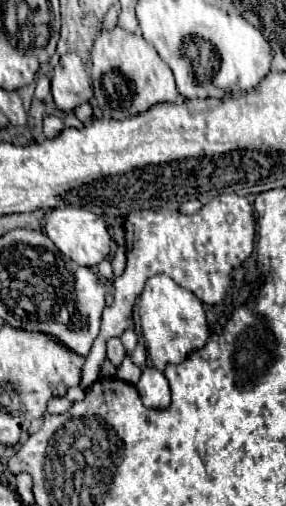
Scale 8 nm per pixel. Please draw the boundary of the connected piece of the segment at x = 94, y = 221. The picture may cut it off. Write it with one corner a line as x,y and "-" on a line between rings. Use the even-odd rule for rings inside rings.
65,206
65,208
51,210
45,218
45,232
55,242
55,246
65,256
69,256
73,262
77,262
79,266
93,268
101,260
105,260
111,252
111,236
107,232
107,226
103,222
103,218
89,212
89,210
83,210
83,208

